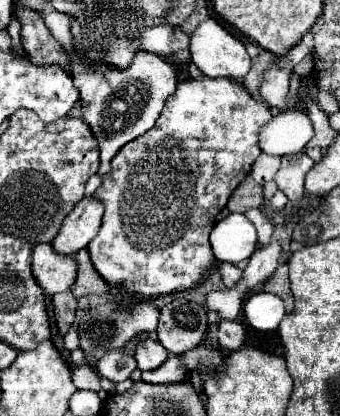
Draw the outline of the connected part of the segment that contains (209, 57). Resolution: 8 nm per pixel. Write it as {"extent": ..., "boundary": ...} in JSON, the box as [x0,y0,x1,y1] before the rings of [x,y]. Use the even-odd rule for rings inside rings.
{"extent":[189,19,251,79],"boundary":[[[205,19],[189,41],[191,61],[207,77],[243,79],[251,69],[245,45],[225,31],[215,19]]]}

